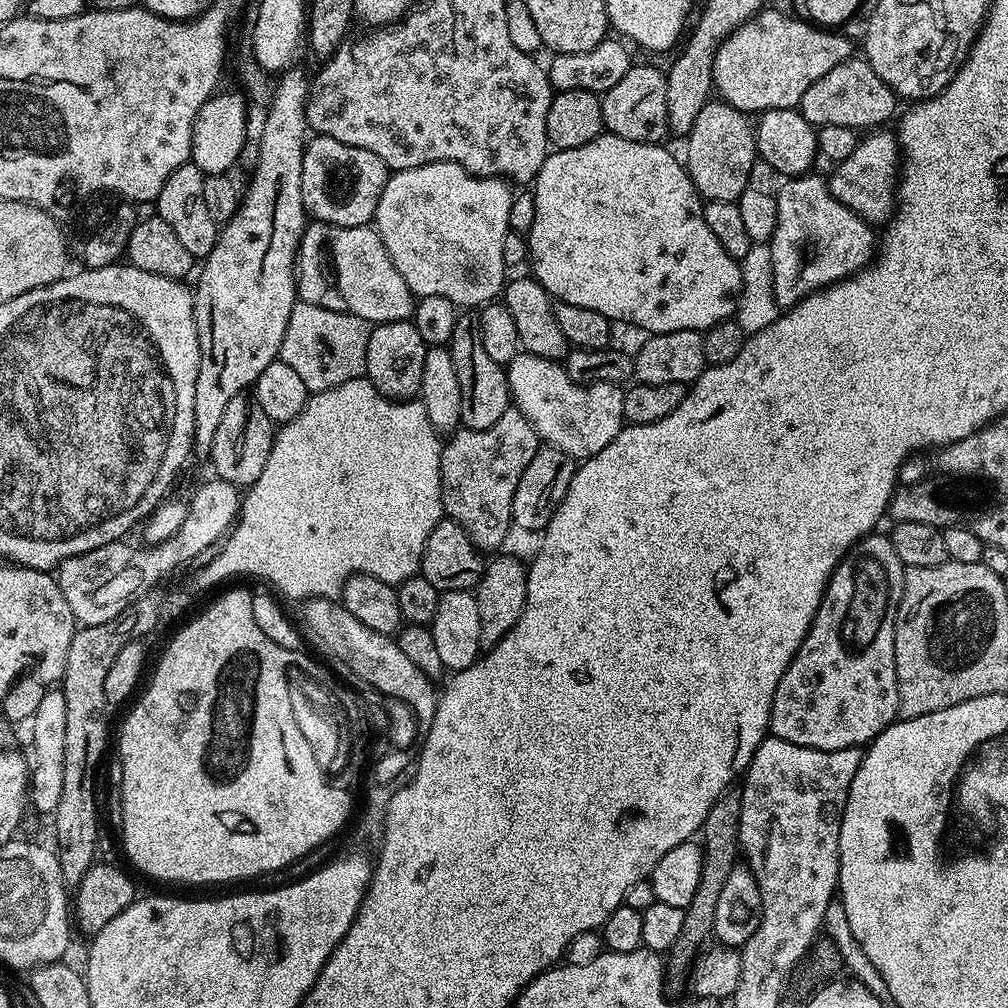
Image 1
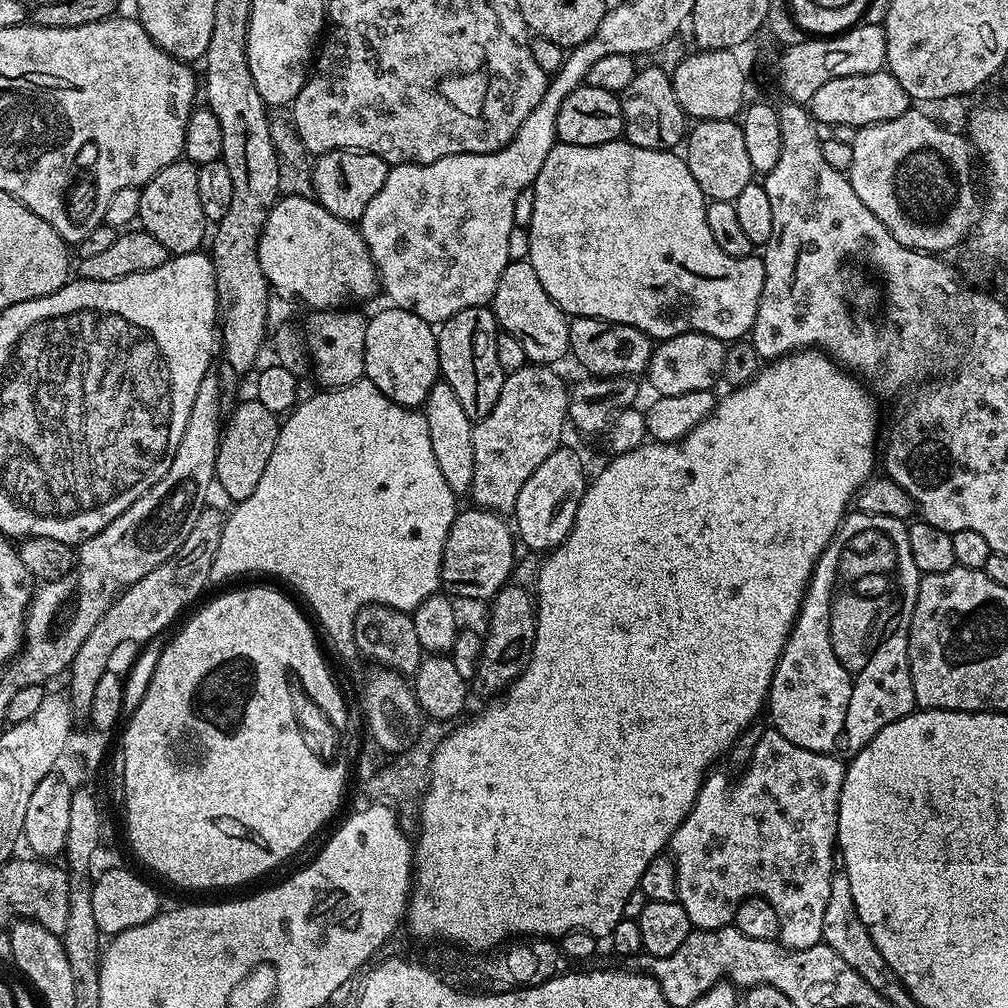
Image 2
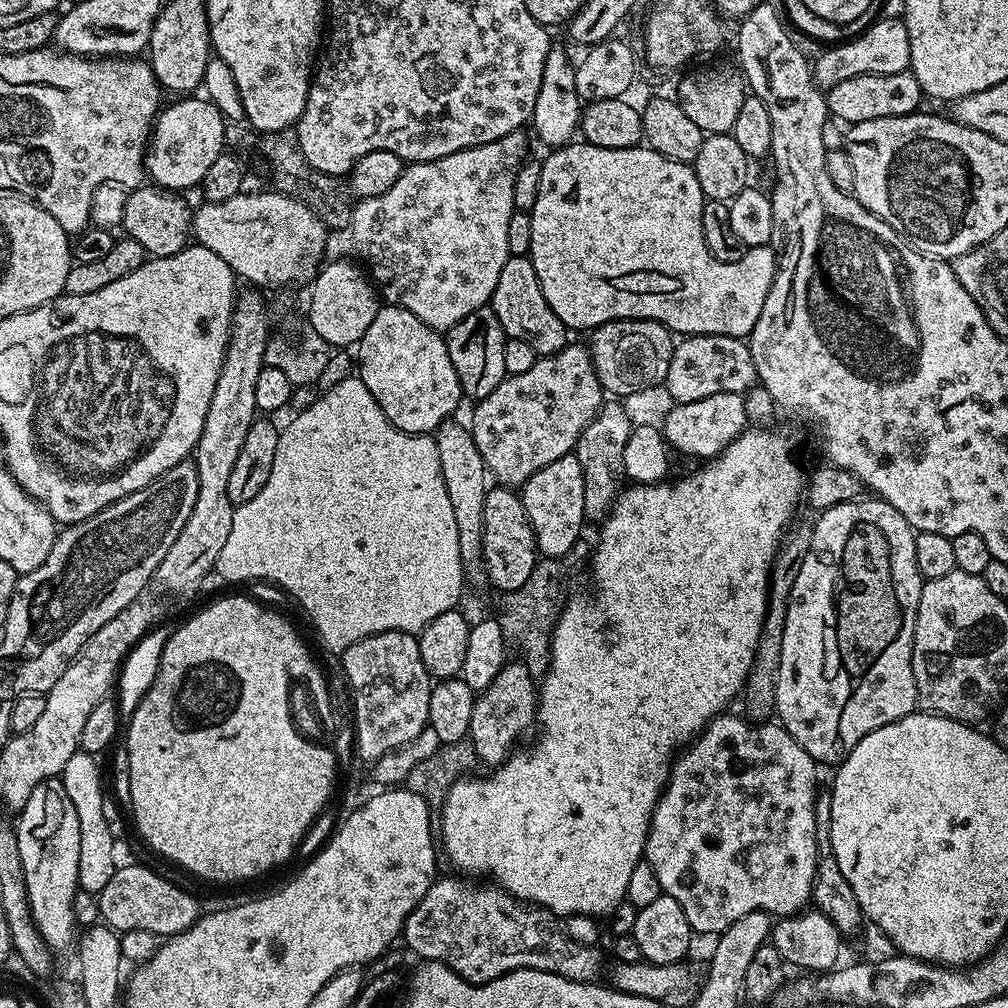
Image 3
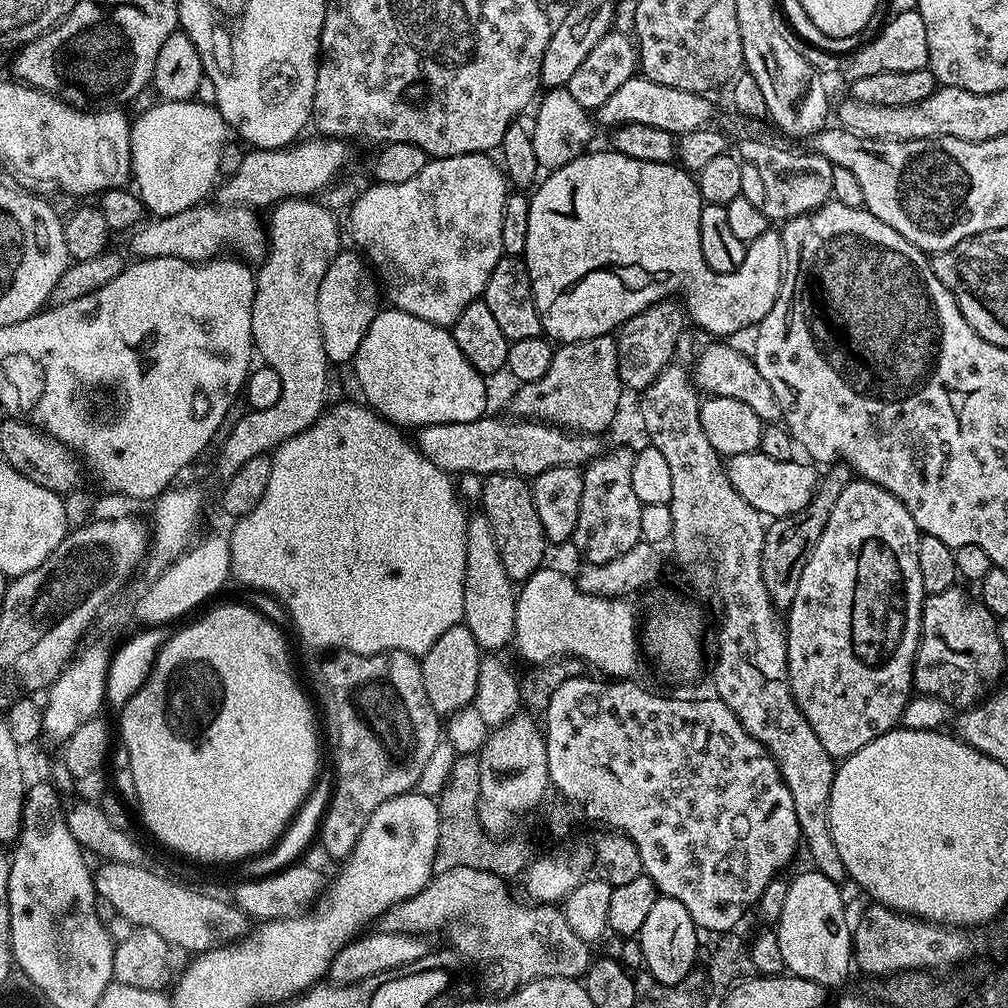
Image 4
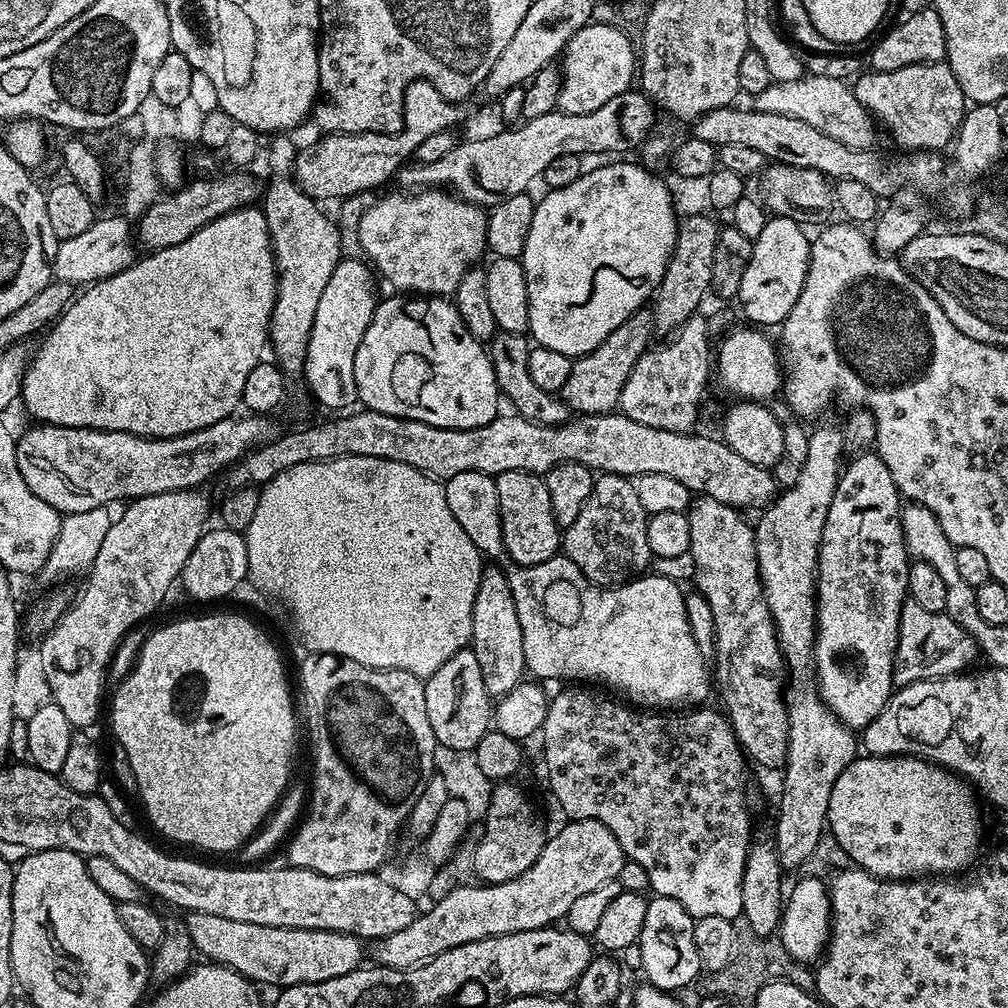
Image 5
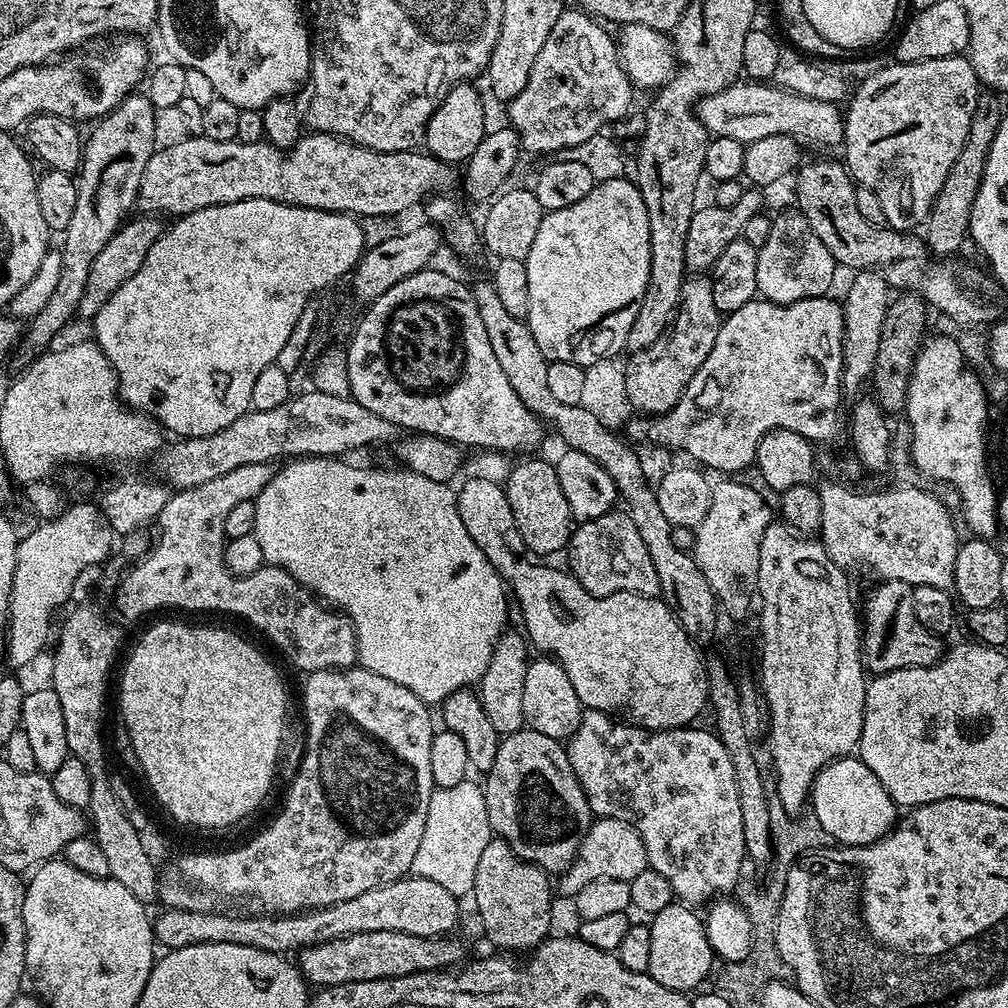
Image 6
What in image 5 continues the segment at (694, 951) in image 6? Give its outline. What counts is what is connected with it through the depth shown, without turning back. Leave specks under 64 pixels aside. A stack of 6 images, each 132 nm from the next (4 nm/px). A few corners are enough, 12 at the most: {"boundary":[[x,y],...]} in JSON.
{"boundary":[[653,895],[638,941],[643,979],[675,993],[702,972],[695,919]]}

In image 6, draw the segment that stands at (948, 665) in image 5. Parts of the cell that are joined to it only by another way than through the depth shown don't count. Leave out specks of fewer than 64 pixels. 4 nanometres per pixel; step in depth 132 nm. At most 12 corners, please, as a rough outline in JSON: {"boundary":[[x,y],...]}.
{"boundary":[[877,583],[862,628],[869,673],[937,664],[946,651],[914,614],[913,587]]}

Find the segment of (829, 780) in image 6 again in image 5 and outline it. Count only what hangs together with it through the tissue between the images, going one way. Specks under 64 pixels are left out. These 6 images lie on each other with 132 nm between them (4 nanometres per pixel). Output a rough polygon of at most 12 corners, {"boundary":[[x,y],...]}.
{"boundary":[[864,754],[828,828],[879,880],[964,874],[973,785],[919,756]]}

